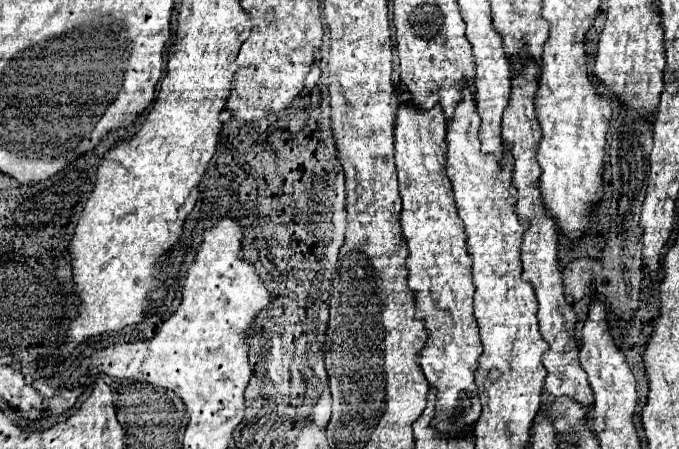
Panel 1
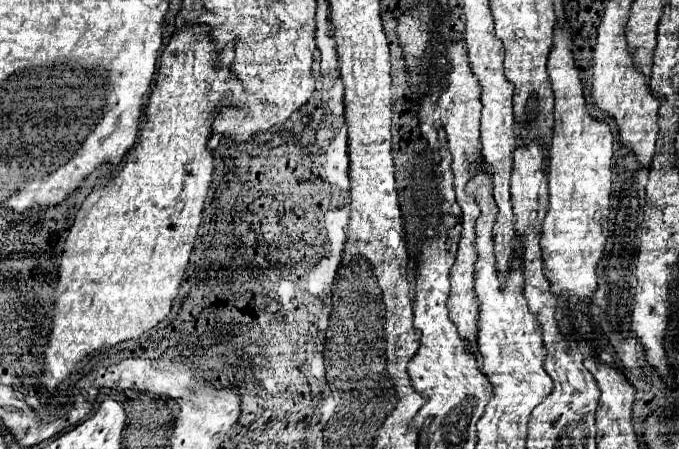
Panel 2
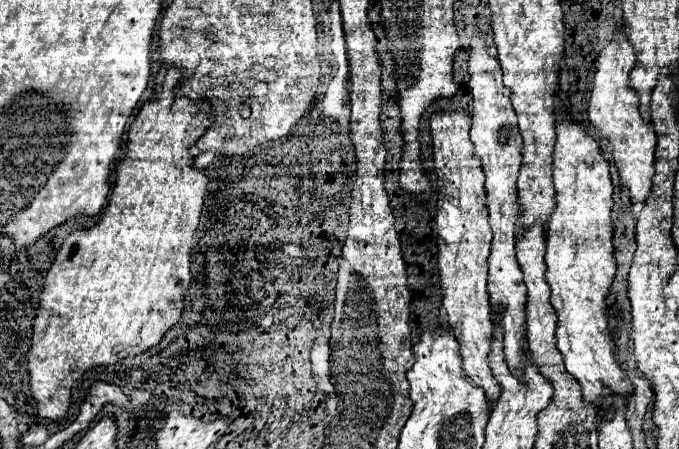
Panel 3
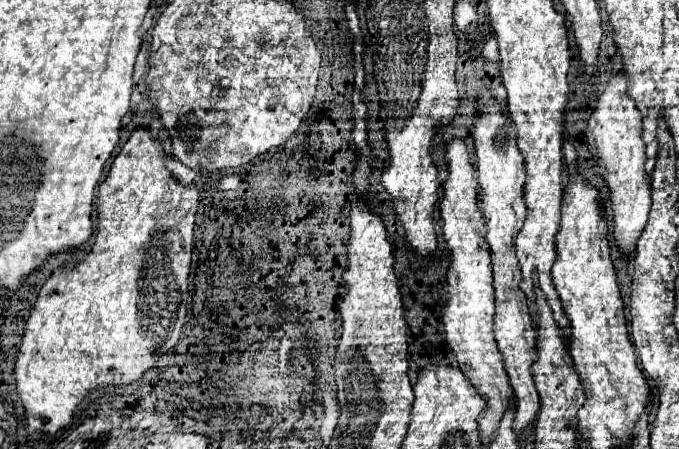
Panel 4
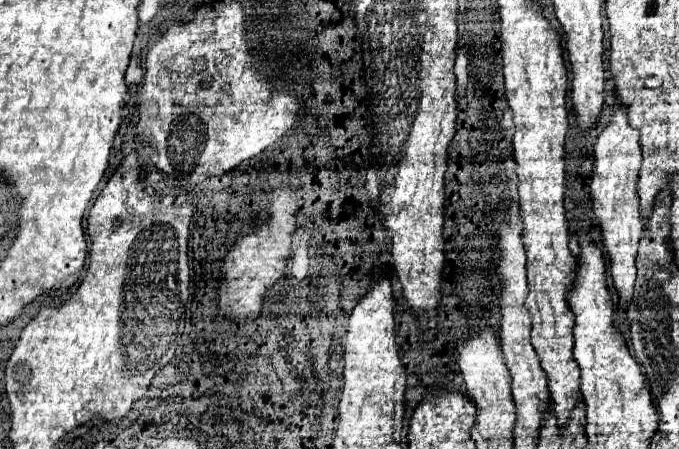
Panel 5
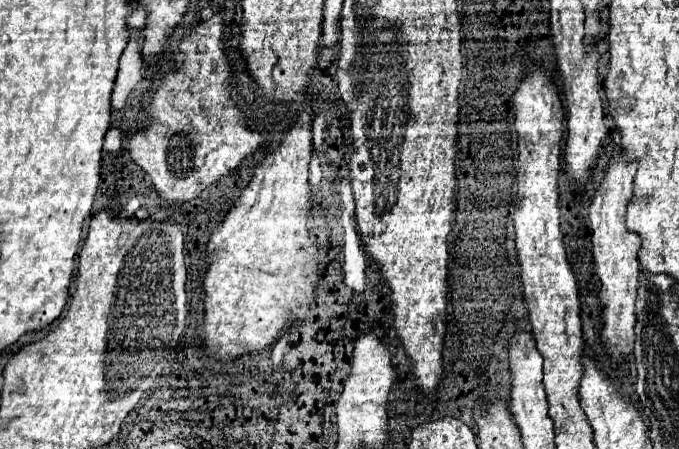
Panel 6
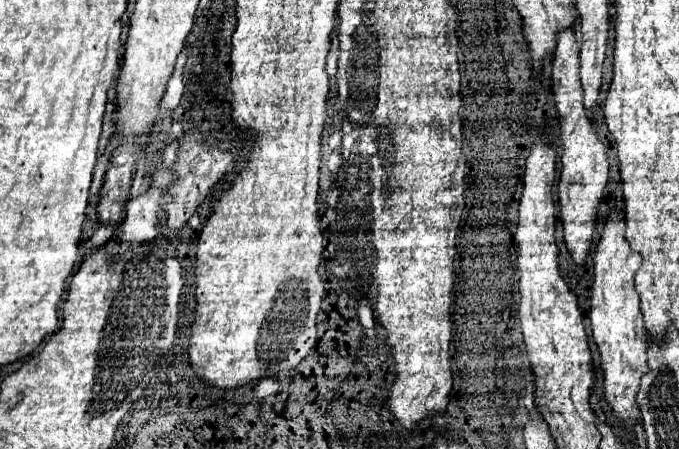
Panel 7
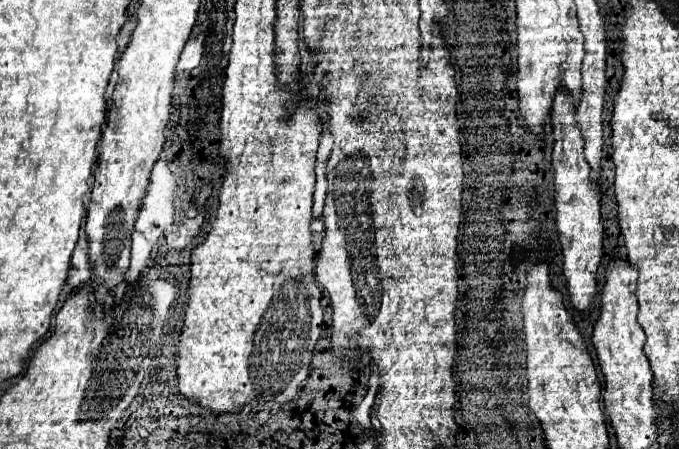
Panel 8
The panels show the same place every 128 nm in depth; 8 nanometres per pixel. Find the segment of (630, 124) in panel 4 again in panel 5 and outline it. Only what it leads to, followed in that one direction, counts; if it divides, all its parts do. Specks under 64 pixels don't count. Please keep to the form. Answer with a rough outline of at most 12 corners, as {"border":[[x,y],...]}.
{"border":[[616,106],[594,148],[594,216],[618,308],[644,230],[640,134]]}

